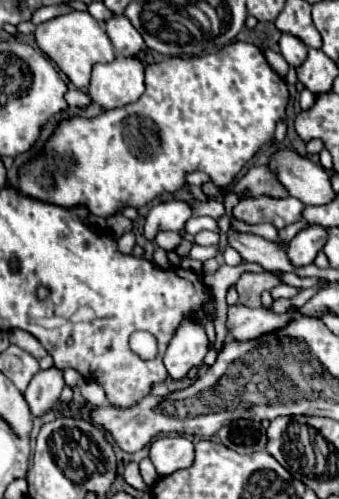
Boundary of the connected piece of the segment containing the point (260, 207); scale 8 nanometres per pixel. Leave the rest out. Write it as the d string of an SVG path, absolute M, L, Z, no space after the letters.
M261 194L239 200L239 204L233 208L233 216L245 220L247 224L271 222L279 230L293 220L301 220L301 208L303 204L293 196L275 198L269 194Z

